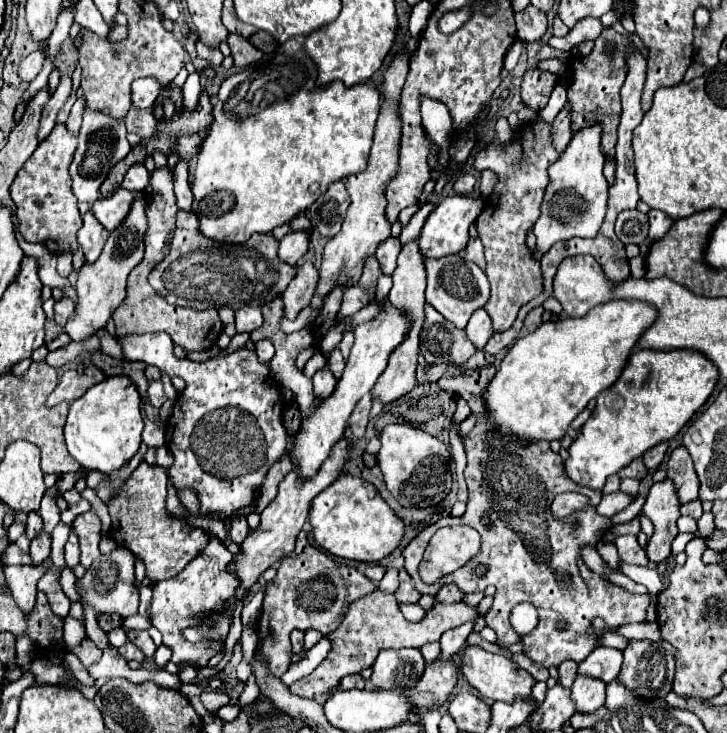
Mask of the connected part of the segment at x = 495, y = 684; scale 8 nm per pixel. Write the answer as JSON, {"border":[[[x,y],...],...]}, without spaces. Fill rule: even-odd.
{"border":[[[464,647],[464,651],[462,651],[460,657],[462,657],[460,669],[462,669],[464,677],[468,679],[468,683],[474,689],[478,689],[482,693],[484,699],[504,701],[504,703],[514,703],[516,699],[524,699],[524,701],[532,699],[532,687],[534,687],[536,679],[528,671],[518,669],[504,655],[492,655],[488,651],[480,649],[480,647]]]}

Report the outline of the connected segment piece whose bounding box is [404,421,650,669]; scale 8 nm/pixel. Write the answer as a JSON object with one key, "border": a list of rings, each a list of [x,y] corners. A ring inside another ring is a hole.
{"border":[[[478,421],[476,427],[464,439],[464,447],[466,447],[466,455],[468,455],[468,465],[464,469],[464,475],[466,475],[466,483],[468,483],[468,491],[470,491],[470,499],[466,503],[466,513],[462,517],[452,517],[452,515],[442,517],[434,525],[426,527],[418,537],[414,537],[408,543],[408,547],[404,549],[404,559],[406,559],[404,569],[412,577],[416,591],[430,593],[430,595],[436,595],[448,583],[454,583],[462,593],[484,591],[486,585],[494,585],[496,595],[494,595],[492,611],[488,613],[488,627],[492,627],[496,631],[498,639],[502,639],[506,645],[514,645],[516,641],[520,641],[522,653],[546,669],[558,667],[562,661],[566,660],[573,660],[579,664],[598,646],[598,639],[602,637],[596,636],[594,633],[594,627],[592,627],[594,617],[602,617],[604,623],[608,625],[608,629],[618,629],[626,623],[642,623],[642,621],[646,621],[646,609],[650,605],[650,597],[648,595],[634,595],[620,585],[612,585],[610,581],[592,573],[584,565],[584,561],[580,559],[580,547],[582,545],[596,545],[600,539],[600,535],[598,535],[600,529],[608,525],[608,517],[600,517],[596,513],[596,505],[602,499],[602,491],[590,491],[590,489],[574,485],[574,481],[568,479],[568,475],[564,471],[564,463],[562,463],[560,455],[550,449],[548,441],[538,441],[538,443],[532,441],[528,445],[520,445],[514,437],[492,437],[492,429],[494,429],[494,425],[490,421],[488,423]],[[564,491],[576,491],[576,493],[586,495],[588,505],[570,513],[564,519],[556,519],[550,511],[550,505],[552,505],[554,497],[558,493],[564,493]],[[574,521],[580,521],[580,525],[576,529],[572,527]],[[446,525],[470,525],[470,527],[474,527],[482,539],[480,551],[474,559],[470,559],[470,563],[466,563],[458,571],[442,577],[442,581],[438,581],[434,585],[424,585],[418,579],[418,565],[420,565],[423,553],[432,539],[432,535],[436,533],[436,529],[446,527]],[[478,563],[488,565],[488,573],[484,577],[474,575],[474,567]],[[518,603],[532,603],[538,611],[540,621],[528,635],[518,635],[510,625],[510,611]],[[558,619],[568,621],[566,631],[556,629]]]}

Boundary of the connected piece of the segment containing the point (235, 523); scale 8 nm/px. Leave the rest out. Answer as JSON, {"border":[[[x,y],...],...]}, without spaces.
{"border":[[[234,517],[234,519],[230,521],[230,525],[232,525],[232,529],[230,529],[230,539],[240,545],[240,543],[248,537],[248,533],[250,533],[250,527],[248,527],[248,523],[246,523],[246,517]]]}

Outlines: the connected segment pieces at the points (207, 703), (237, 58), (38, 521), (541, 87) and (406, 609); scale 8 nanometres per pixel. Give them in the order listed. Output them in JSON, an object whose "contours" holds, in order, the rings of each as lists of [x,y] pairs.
{"contours":[[[[212,689],[204,691],[204,693],[200,695],[200,699],[202,699],[204,707],[210,709],[210,711],[216,711],[216,709],[228,705],[228,701],[230,701],[230,697],[228,697],[224,691],[212,691]]],[[[228,35],[226,41],[228,41],[230,49],[232,49],[232,59],[234,59],[236,67],[244,67],[244,65],[256,63],[262,57],[262,53],[254,45],[250,45],[248,39],[244,39],[240,35]]],[[[30,513],[28,515],[28,527],[26,527],[26,535],[28,539],[34,539],[34,535],[38,535],[38,531],[44,527],[42,517],[38,513]]],[[[536,67],[528,69],[524,75],[524,81],[522,81],[522,103],[536,111],[544,109],[550,99],[550,93],[556,85],[556,79],[558,77],[554,73],[538,71]]],[[[406,603],[406,605],[400,605],[400,611],[404,613],[404,617],[408,619],[408,621],[422,621],[424,619],[424,609],[420,607],[420,605],[412,605],[412,603]]]]}

